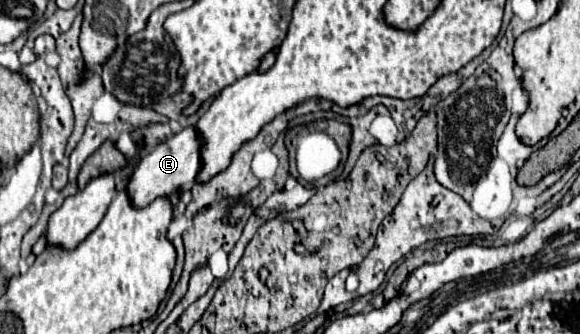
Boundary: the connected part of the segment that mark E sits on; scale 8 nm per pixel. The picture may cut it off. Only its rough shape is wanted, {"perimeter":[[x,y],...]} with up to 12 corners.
{"perimeter":[[187,126],[143,156],[129,180],[133,204],[191,188],[201,138]]}

